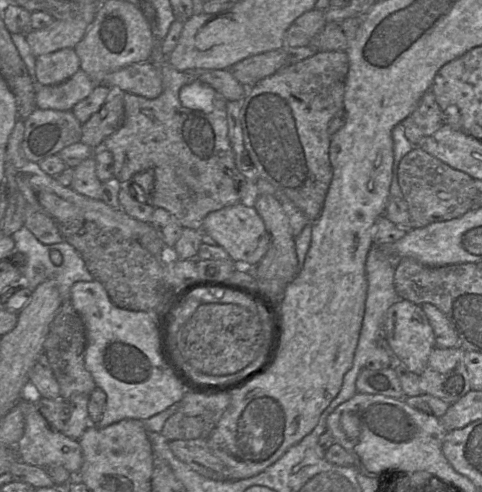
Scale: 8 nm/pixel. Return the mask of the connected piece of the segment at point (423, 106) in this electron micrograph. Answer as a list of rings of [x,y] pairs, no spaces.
[[[431,90],[421,98],[419,104],[403,121],[405,136],[417,145],[424,136],[435,133],[443,124],[443,114]]]

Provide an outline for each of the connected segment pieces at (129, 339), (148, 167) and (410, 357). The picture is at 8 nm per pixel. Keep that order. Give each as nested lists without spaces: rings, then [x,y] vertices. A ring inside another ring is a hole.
[[[97,280],[74,283],[71,287],[70,300],[82,317],[86,327],[86,368],[92,375],[96,386],[101,388],[107,397],[103,415],[96,425],[107,427],[124,419],[145,421],[181,401],[186,394],[186,390],[177,381],[158,354],[153,313],[117,307],[111,301],[105,288]]]
[[[153,38],[153,46],[149,61],[153,63],[159,70],[163,90],[162,93],[155,99],[147,99],[139,95],[135,95],[129,92],[120,93],[124,102],[124,121],[120,128],[108,136],[103,142],[103,148],[109,150],[113,155],[113,174],[114,177],[121,183],[133,180],[135,184],[139,184],[142,190],[143,200],[149,198],[150,204],[155,208],[162,208],[168,211],[174,219],[183,227],[194,230],[202,230],[202,224],[204,218],[210,213],[220,210],[224,207],[232,206],[236,203],[242,202],[248,207],[254,207],[254,202],[249,201],[248,194],[253,193],[253,184],[250,183],[246,177],[244,177],[236,168],[234,162],[234,152],[232,150],[230,141],[228,139],[228,125],[227,125],[227,111],[226,100],[216,93],[213,98],[213,109],[209,113],[203,111],[191,110],[184,107],[179,100],[179,92],[182,87],[193,82],[195,76],[193,72],[179,72],[174,69],[167,61],[167,57],[162,52],[162,41]]]
[[[401,299],[388,309],[384,326],[387,342],[393,352],[411,372],[420,376],[427,365],[432,350],[436,347],[432,326],[421,305]]]

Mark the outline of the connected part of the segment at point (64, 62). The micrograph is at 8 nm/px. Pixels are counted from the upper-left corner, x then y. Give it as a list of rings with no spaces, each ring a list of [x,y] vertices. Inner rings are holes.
[[[63,48],[36,57],[36,80],[42,85],[56,85],[71,78],[80,69],[74,48]]]

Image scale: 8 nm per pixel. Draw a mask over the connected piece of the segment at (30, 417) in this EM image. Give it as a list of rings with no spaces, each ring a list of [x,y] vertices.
[[[21,398],[16,405],[24,417],[24,433],[17,445],[19,460],[42,468],[54,464],[61,465],[73,476],[78,476],[83,464],[82,449],[79,442],[53,429],[39,412],[37,401]]]

